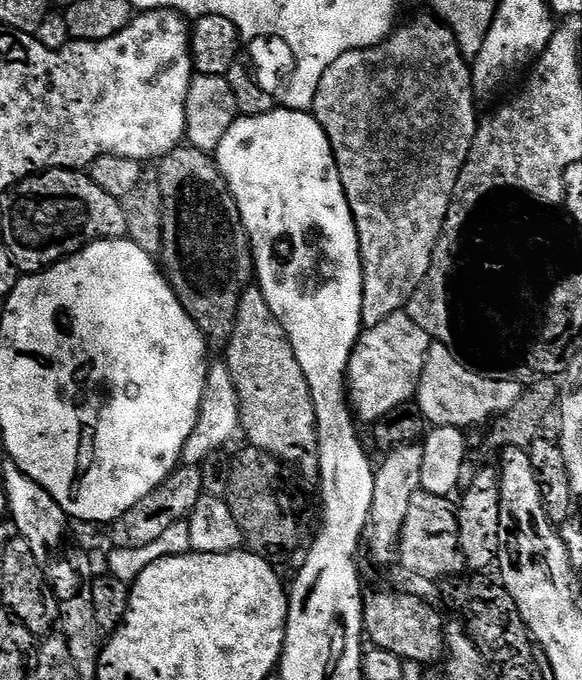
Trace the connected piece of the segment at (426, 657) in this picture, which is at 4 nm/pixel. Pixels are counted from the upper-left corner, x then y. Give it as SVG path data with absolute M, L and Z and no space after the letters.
M376 592L364 601L364 631L384 652L414 660L420 664L443 657L446 652L446 624L428 604L416 596L395 596L392 592Z

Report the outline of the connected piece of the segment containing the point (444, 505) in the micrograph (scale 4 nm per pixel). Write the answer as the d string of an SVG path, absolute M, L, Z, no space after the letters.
M427 495L419 499L418 508L410 509L400 539L399 565L408 573L431 582L462 570L464 557L458 542L458 517L449 497Z

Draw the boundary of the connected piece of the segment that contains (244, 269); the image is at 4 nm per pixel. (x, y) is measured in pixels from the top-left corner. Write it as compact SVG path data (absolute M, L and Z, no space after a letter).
M177 146L173 152L169 152L159 161L158 169L164 211L160 222L163 243L160 254L161 267L169 284L177 290L183 289L188 275L189 282L196 284L196 292L181 291L180 301L184 303L184 307L192 315L193 322L200 327L200 331L209 341L227 341L232 335L232 325L235 322L241 292L244 291L254 272L254 260L250 255L249 245L242 235L241 225L238 223L236 201L233 200L215 159L207 151L193 146Z

